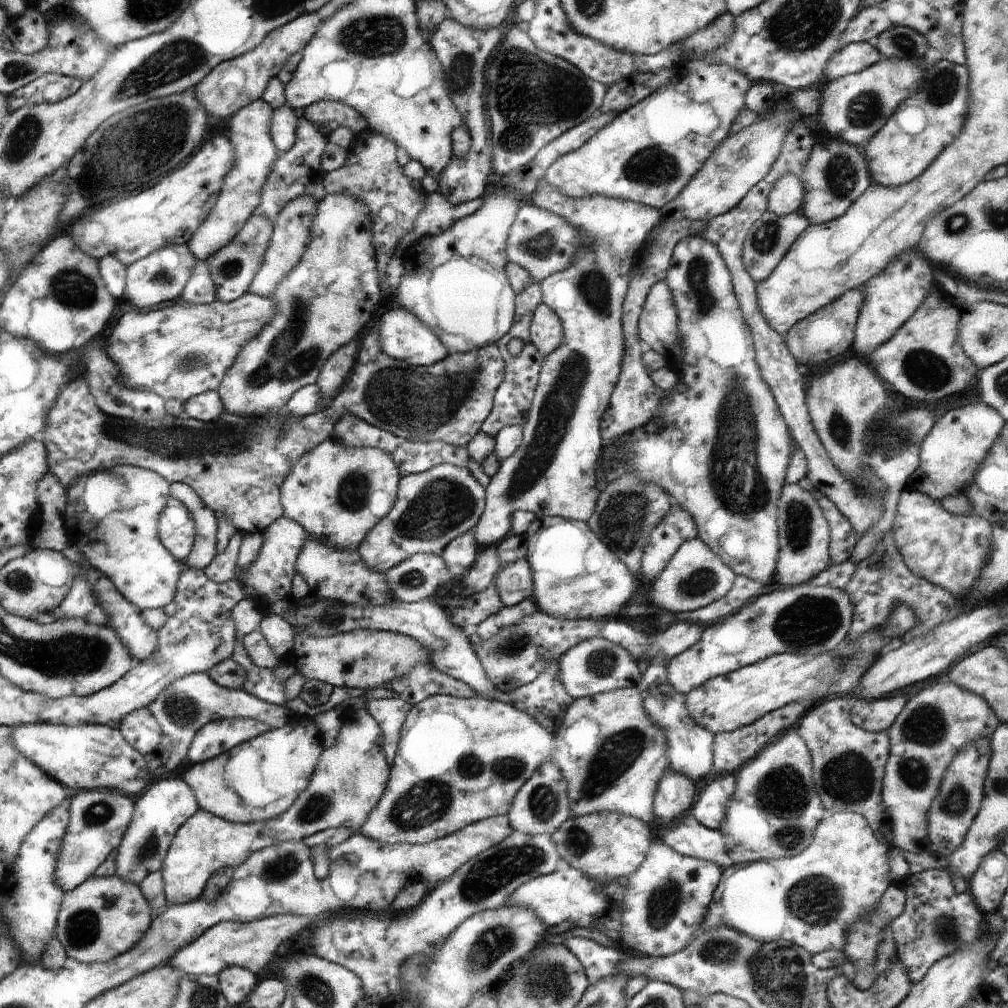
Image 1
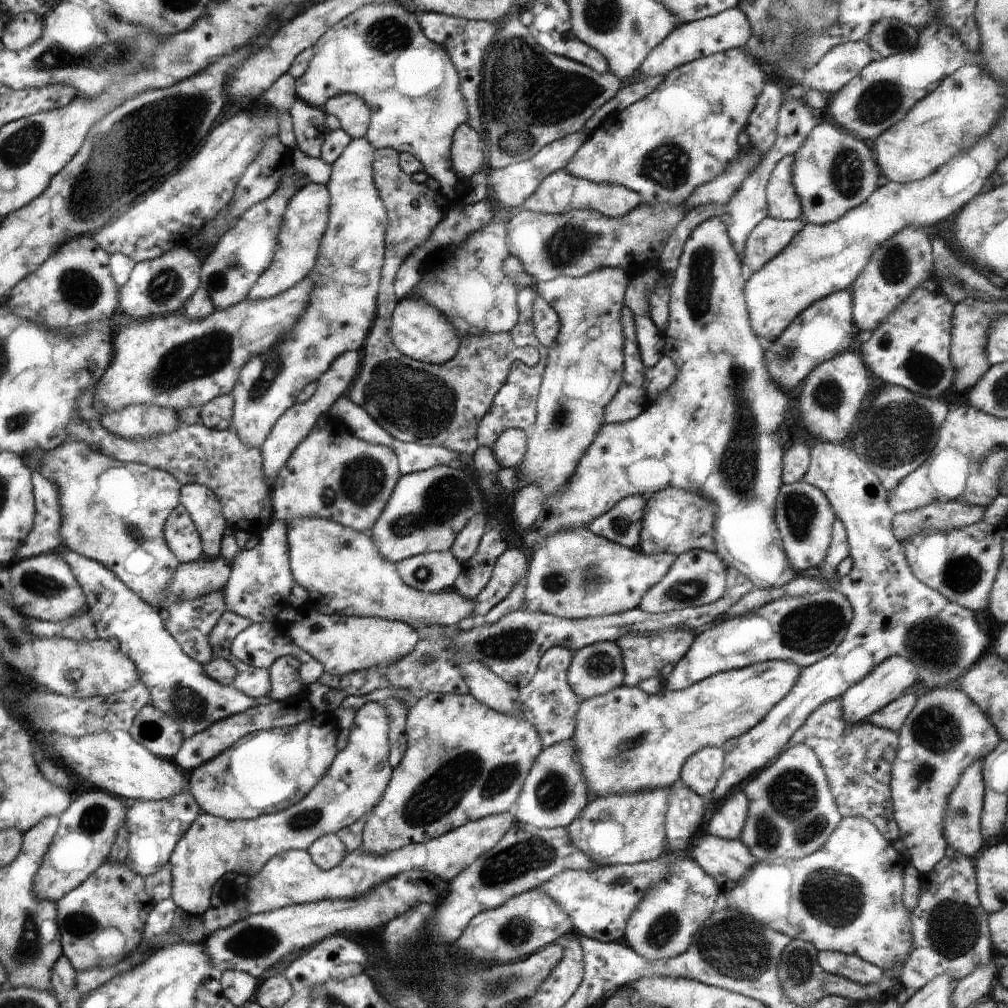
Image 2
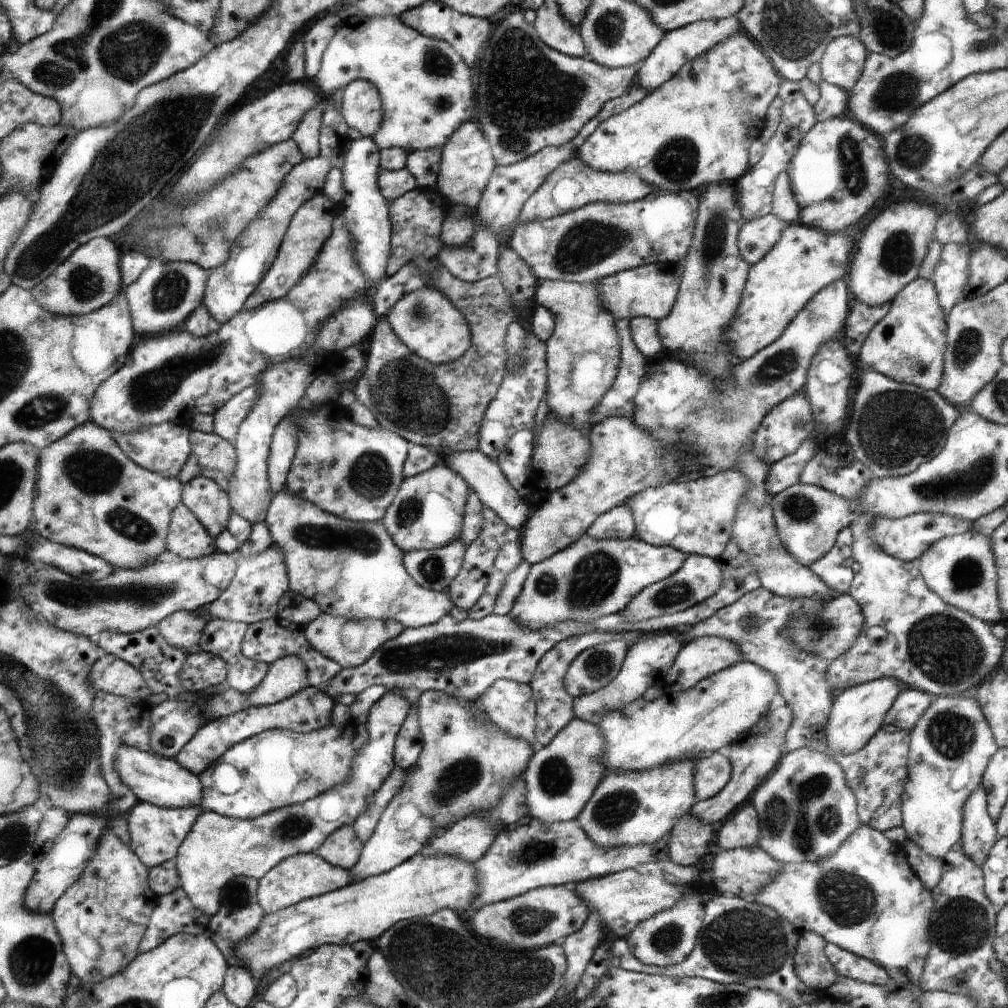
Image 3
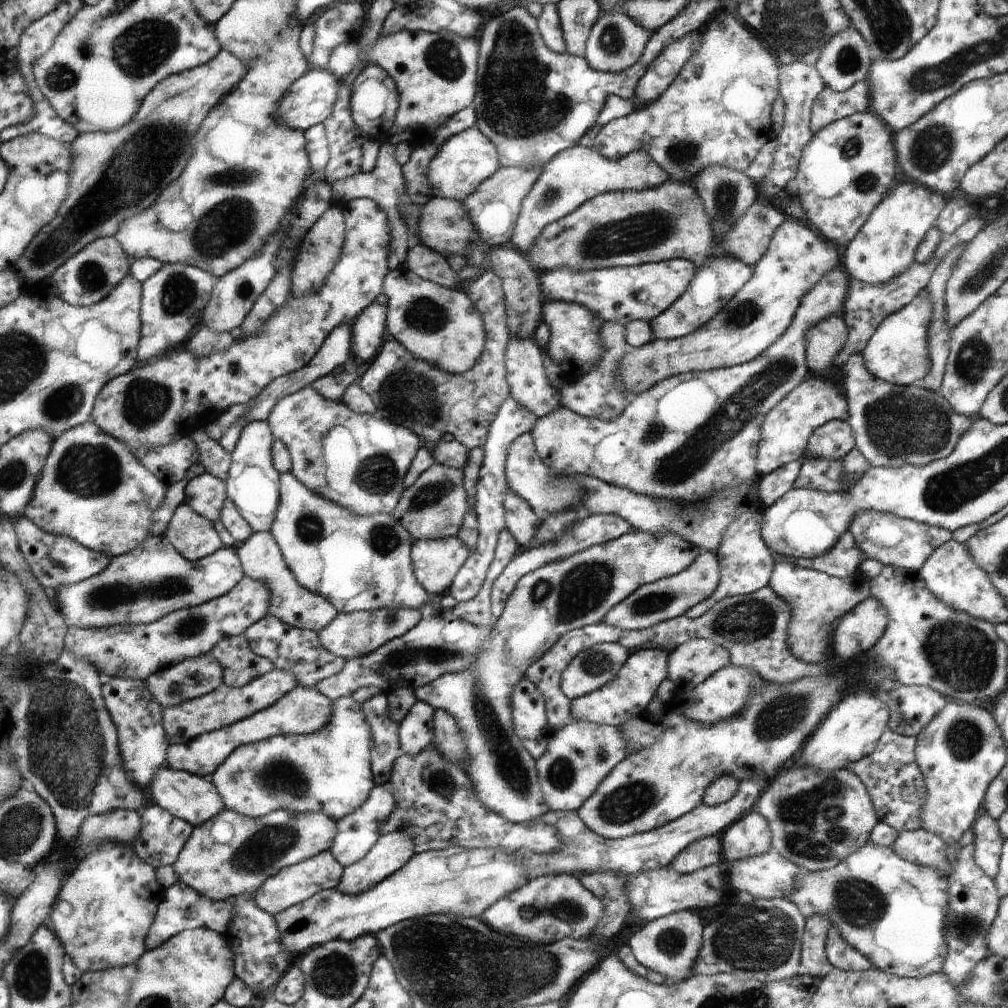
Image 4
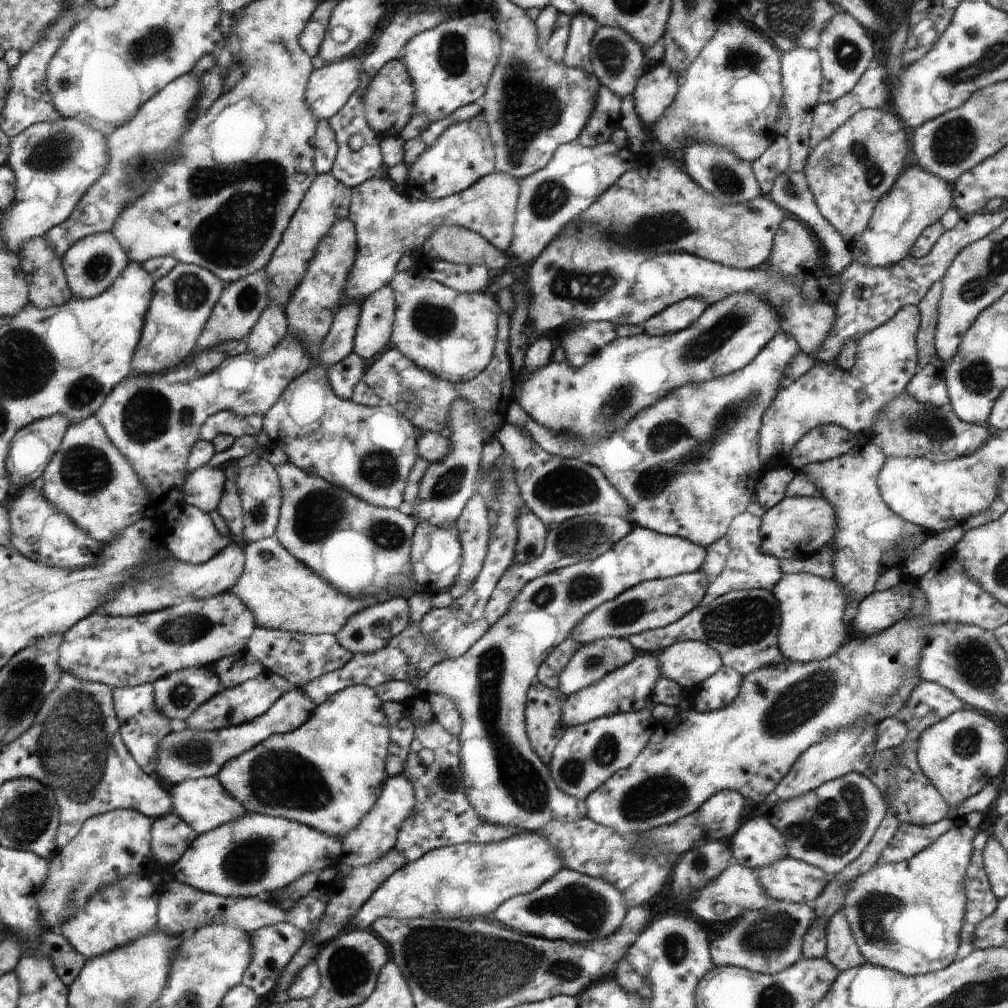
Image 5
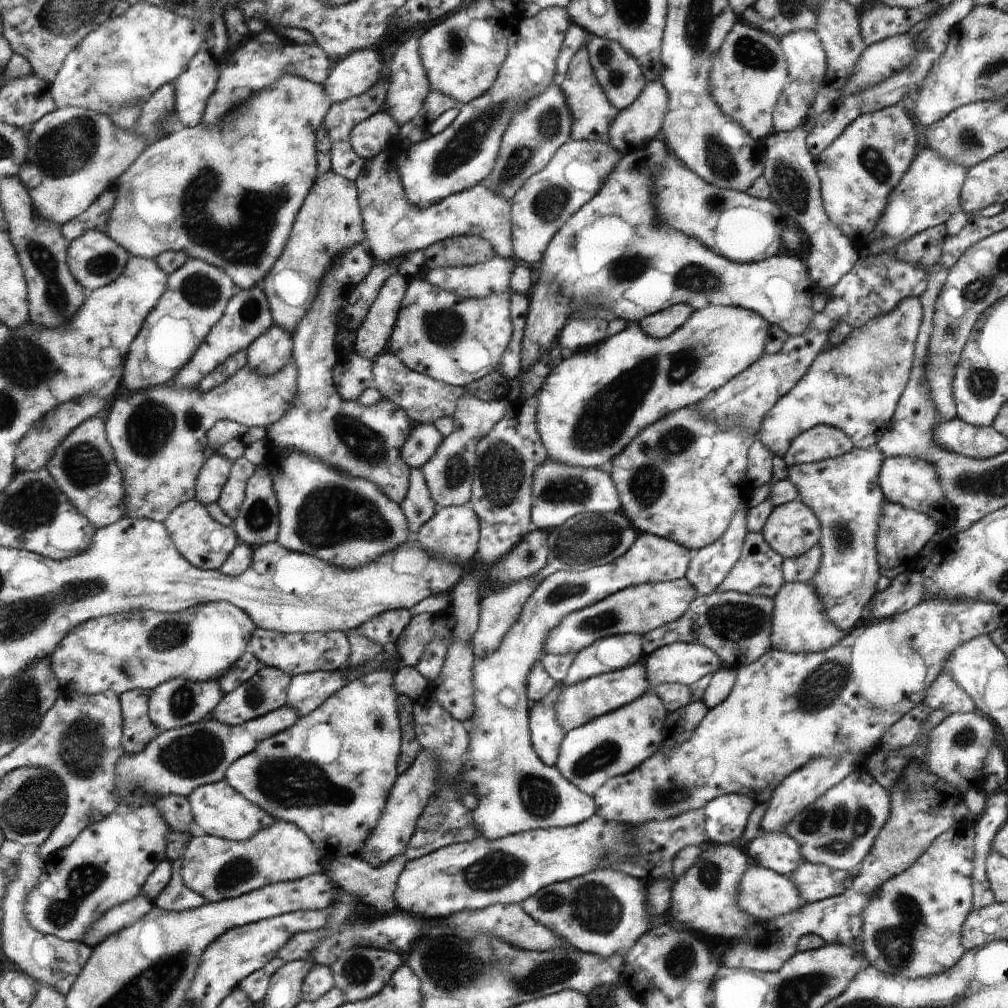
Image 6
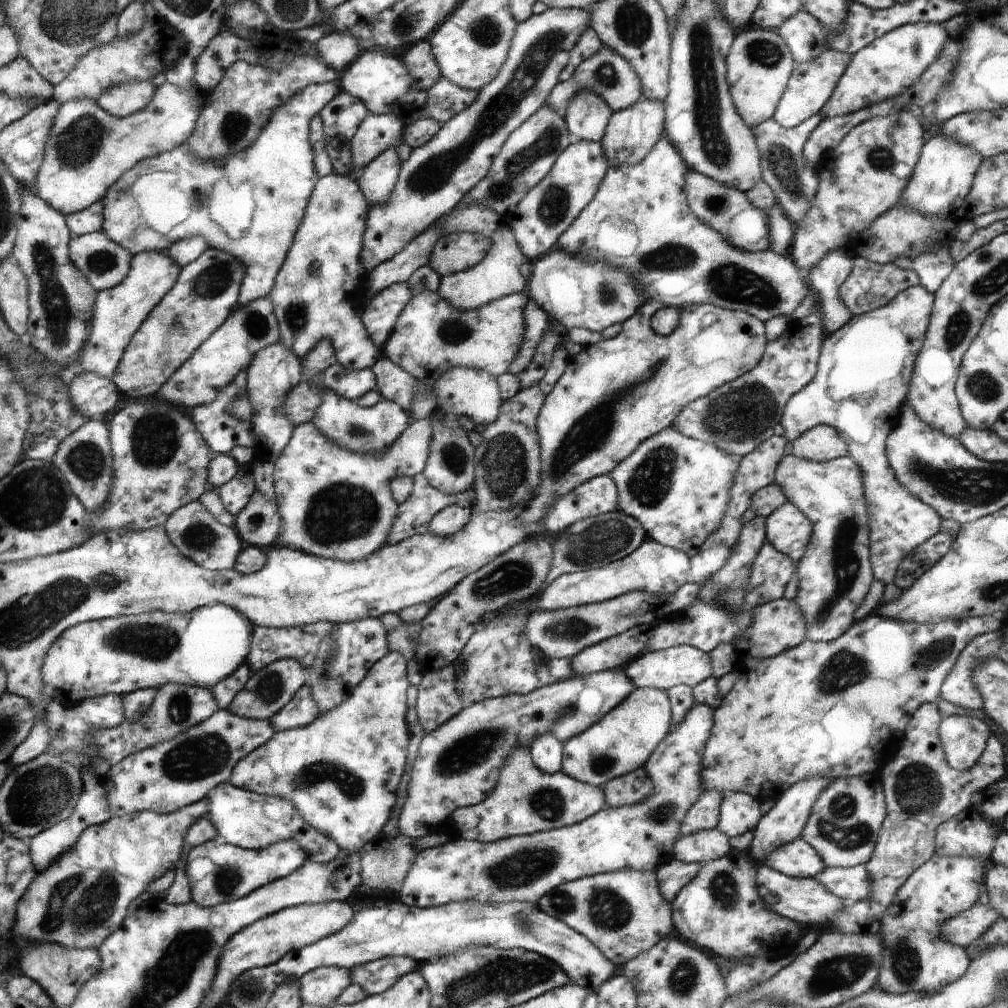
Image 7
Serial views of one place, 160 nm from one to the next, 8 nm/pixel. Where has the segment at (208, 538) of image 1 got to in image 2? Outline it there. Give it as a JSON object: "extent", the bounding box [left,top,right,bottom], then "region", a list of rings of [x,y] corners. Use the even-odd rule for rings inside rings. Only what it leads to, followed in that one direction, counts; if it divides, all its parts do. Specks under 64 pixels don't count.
{"extent":[181,484,228,559],"region":[[[201,484],[182,485],[181,504],[197,525],[197,531],[204,543],[204,556],[211,559],[220,556],[221,541],[224,540],[228,523],[217,494],[210,487]]]}

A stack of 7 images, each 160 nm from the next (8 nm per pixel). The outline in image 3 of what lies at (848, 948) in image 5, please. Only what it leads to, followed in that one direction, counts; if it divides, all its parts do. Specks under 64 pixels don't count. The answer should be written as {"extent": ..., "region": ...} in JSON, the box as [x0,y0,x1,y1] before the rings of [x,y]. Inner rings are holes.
{"extent":[827,944,892,986],"region":[[[834,944],[827,945],[827,953],[830,964],[841,975],[864,983],[876,986],[886,986],[892,980],[890,972],[881,965],[870,962],[869,959],[860,958],[849,951],[842,950]]]}

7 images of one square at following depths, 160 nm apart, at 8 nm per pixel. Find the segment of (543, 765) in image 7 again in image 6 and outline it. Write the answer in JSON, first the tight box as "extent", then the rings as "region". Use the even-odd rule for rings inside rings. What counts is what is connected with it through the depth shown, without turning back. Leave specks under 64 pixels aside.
{"extent":[529,684,565,767],"region":[[[563,684],[556,686],[542,700],[529,701],[529,730],[534,750],[543,762],[554,767],[565,730],[558,724],[556,705]]]}

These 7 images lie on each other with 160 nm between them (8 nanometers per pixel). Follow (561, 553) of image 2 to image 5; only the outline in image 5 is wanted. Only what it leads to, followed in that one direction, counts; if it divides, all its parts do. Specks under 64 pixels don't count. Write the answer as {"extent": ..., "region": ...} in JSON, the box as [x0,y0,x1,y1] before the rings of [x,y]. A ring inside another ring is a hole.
{"extent":[419,526,706,833],"region":[[[634,526],[632,532],[619,540],[608,552],[527,582],[525,588],[514,598],[505,616],[500,617],[497,624],[492,625],[485,636],[472,645],[470,650],[458,658],[446,658],[433,666],[419,684],[419,694],[428,696],[436,693],[456,703],[462,719],[459,736],[461,746],[459,781],[465,789],[468,802],[484,822],[534,833],[553,820],[574,822],[588,818],[585,802],[567,795],[557,787],[549,767],[542,762],[529,741],[525,712],[528,708],[529,690],[536,681],[537,670],[561,642],[574,634],[576,626],[597,606],[618,597],[625,590],[632,589],[641,582],[696,572],[702,566],[704,558],[706,548],[696,543]]]}

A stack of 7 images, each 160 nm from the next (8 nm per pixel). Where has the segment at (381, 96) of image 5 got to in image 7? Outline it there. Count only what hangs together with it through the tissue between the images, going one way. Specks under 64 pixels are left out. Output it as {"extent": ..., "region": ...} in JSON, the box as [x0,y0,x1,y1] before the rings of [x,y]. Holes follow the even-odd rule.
{"extent":[402,40,442,91],"region":[[[428,40],[420,41],[416,46],[405,50],[402,60],[419,89],[427,91],[442,78],[441,69]]]}

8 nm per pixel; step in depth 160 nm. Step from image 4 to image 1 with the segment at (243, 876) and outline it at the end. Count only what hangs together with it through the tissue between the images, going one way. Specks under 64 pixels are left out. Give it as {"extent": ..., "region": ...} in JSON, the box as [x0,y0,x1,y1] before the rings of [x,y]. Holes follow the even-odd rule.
{"extent":[162,708,390,905],"region":[[[346,708],[336,742],[324,749],[317,772],[309,786],[280,817],[268,822],[233,823],[199,808],[194,818],[186,821],[178,838],[173,838],[174,850],[166,866],[162,865],[164,892],[168,905],[196,902],[205,892],[209,878],[218,869],[240,866],[252,853],[280,841],[304,842],[310,835],[329,828],[344,827],[359,833],[369,814],[380,804],[388,788],[390,762],[385,758],[384,732],[366,708]]]}

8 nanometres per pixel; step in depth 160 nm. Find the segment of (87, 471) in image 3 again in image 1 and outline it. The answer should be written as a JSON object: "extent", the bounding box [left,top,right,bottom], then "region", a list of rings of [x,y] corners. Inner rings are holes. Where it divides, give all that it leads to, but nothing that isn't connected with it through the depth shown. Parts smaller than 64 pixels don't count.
{"extent":[65,465,185,611],"region":[[[120,465],[113,469],[97,470],[97,472],[88,473],[86,476],[80,478],[80,480],[74,482],[72,486],[67,486],[65,488],[65,495],[67,498],[65,519],[72,533],[71,544],[78,548],[77,554],[80,560],[88,562],[88,564],[98,569],[103,575],[106,575],[114,583],[118,592],[140,611],[144,609],[163,609],[166,605],[172,604],[177,592],[177,582],[182,577],[182,574],[184,574],[185,567],[181,560],[175,559],[173,554],[170,554],[170,551],[166,550],[164,543],[161,541],[160,531],[157,529],[157,526],[160,524],[161,514],[164,512],[170,496],[172,496],[172,484],[153,470],[130,465]]]}

